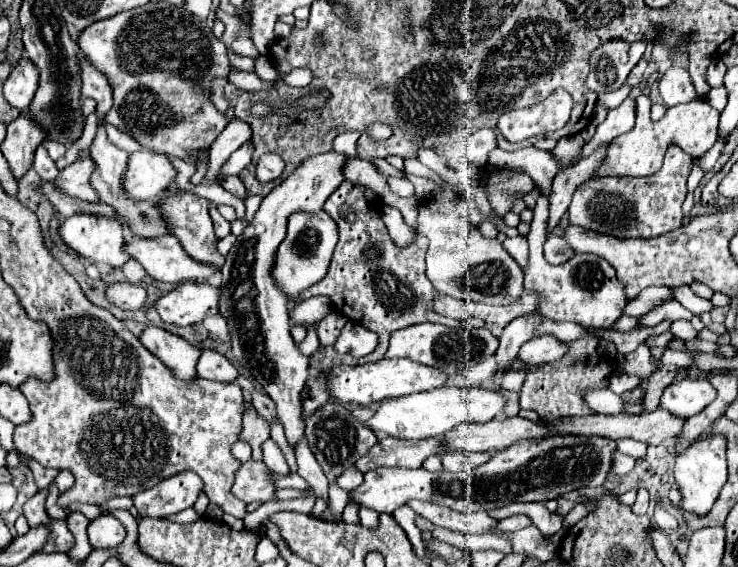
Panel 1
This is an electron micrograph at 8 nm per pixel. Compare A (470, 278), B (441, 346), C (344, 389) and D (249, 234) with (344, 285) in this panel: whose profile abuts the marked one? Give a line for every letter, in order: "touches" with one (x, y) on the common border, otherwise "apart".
A: touches (425, 263)
B: touches (409, 326)
C: touches (371, 362)
D: touches (330, 194)

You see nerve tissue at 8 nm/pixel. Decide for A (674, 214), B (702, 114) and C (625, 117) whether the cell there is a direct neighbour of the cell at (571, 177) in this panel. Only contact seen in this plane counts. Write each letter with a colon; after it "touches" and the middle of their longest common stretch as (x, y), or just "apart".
A: touches (574, 192)
B: touches (599, 160)
C: touches (593, 151)

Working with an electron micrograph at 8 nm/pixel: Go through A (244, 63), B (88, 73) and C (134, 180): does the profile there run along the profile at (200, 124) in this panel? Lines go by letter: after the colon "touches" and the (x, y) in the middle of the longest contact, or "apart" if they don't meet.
A: touches (230, 61)
B: touches (104, 76)
C: touches (157, 152)

